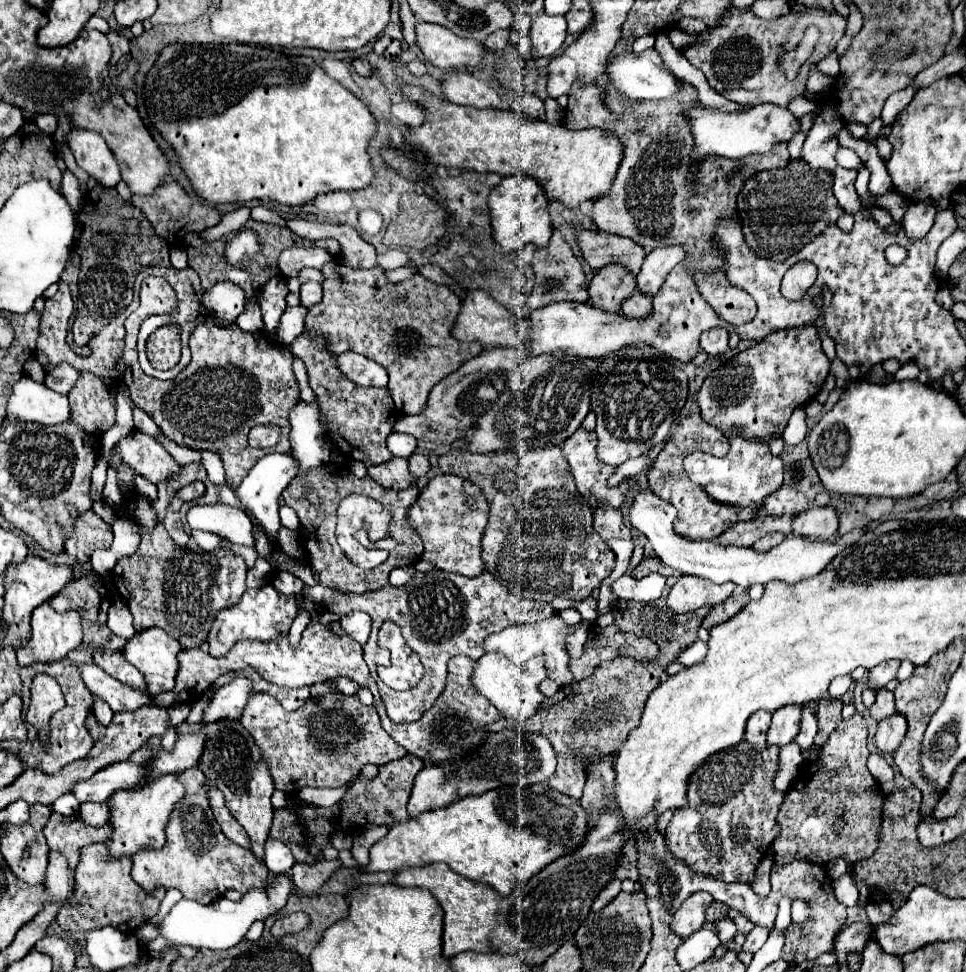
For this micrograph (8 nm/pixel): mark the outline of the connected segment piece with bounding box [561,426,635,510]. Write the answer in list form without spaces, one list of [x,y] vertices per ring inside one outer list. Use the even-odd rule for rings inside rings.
[[[583,426],[577,428],[577,432],[573,436],[569,436],[569,440],[565,440],[565,444],[561,446],[565,460],[569,462],[571,474],[575,476],[575,484],[579,494],[585,498],[585,502],[589,504],[591,510],[597,508],[617,508],[621,510],[625,506],[625,502],[629,502],[633,498],[633,478],[623,478],[617,486],[609,486],[609,478],[615,474],[615,466],[605,466],[597,460],[597,434],[585,430]]]

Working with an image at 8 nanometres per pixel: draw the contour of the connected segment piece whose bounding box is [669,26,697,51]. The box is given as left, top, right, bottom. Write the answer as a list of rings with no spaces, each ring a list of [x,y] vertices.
[[[677,26],[672,27],[669,31],[672,31],[669,32],[669,38],[673,46],[675,46],[675,48],[679,51],[682,51],[684,48],[693,45],[697,39],[696,36],[683,32]]]

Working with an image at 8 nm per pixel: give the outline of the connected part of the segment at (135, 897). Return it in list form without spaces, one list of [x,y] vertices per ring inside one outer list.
[[[89,844],[81,850],[81,860],[75,870],[75,882],[75,902],[61,908],[59,926],[79,932],[113,926],[121,932],[135,934],[139,926],[143,926],[159,912],[159,904],[167,892],[167,888],[155,888],[153,892],[145,892],[131,878],[131,858],[109,856],[107,844]]]

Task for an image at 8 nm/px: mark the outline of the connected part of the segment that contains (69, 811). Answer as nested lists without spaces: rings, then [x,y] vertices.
[[[65,794],[61,796],[55,804],[53,804],[53,810],[57,814],[63,814],[63,816],[75,816],[77,814],[77,808],[79,808],[79,802],[75,800],[73,794]]]

